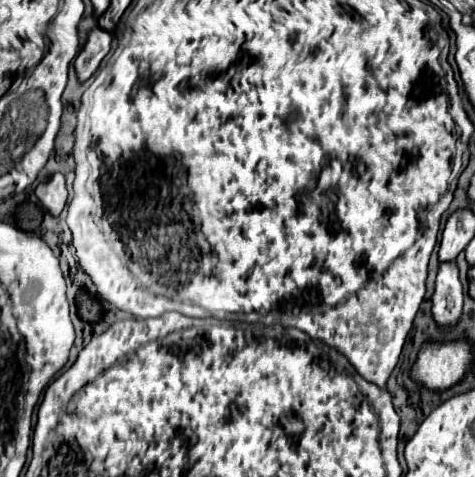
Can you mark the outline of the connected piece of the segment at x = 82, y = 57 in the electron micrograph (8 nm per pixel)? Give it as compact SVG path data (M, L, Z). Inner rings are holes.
M95 26L89 36L85 46L81 48L79 56L75 58L75 70L77 70L77 78L79 82L85 82L87 78L93 76L93 72L99 68L101 60L107 56L107 52L111 50L111 34L99 26Z

